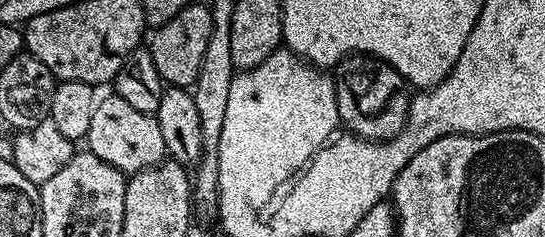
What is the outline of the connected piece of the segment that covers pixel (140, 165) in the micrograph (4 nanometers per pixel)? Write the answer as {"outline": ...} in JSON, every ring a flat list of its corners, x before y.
{"outline":[[115,95,101,96,97,100,86,138,86,149,125,175,154,169,166,157,162,130,158,128,155,116,130,107,126,99]]}

